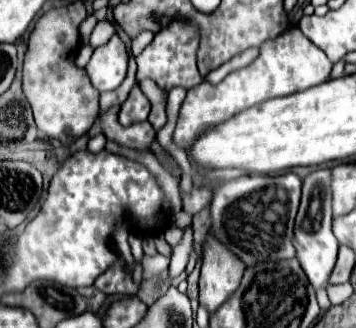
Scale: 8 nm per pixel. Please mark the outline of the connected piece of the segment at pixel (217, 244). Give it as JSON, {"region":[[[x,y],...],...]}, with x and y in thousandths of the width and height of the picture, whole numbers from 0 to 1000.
{"region":[[[587,707],[565,774],[559,921],[604,951],[671,878],[683,823],[683,799]]]}

